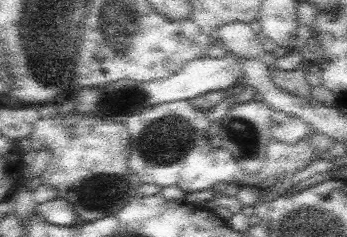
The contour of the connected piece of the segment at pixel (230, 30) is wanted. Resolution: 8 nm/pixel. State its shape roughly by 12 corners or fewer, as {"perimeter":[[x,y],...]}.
{"perimeter":[[245,21],[225,24],[217,37],[229,53],[257,59],[261,40]]}

